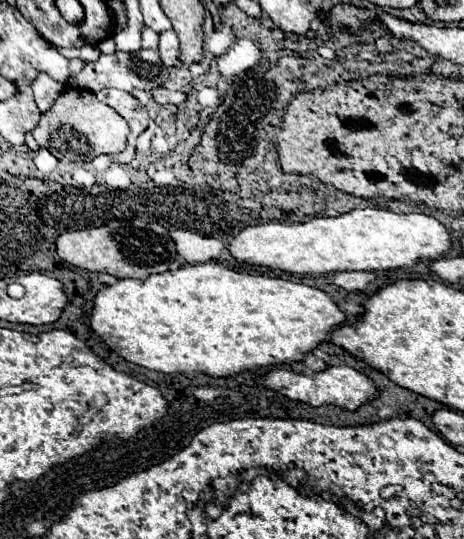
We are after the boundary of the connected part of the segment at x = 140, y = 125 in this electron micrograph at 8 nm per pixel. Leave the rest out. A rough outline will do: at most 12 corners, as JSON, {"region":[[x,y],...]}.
{"region":[[105,88],[95,94],[131,126],[127,152],[133,158],[137,138],[149,126],[149,112],[129,92]]}

